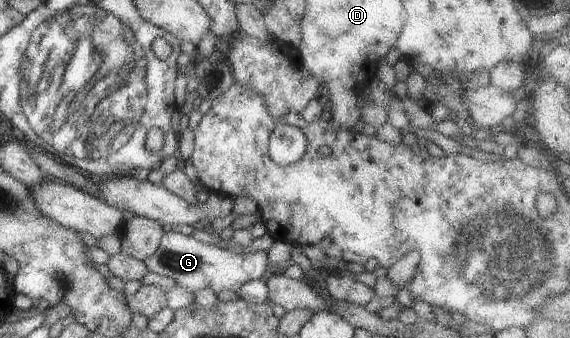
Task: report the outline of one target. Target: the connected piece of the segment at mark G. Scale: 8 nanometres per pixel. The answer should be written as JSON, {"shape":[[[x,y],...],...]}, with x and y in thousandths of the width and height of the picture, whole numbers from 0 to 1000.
{"shape":[[[295,680],[284,692],[277,734],[253,769],[251,781],[256,781],[263,808],[298,822],[337,867],[367,855],[381,873],[391,858],[414,864],[414,852],[421,852],[435,828],[458,822],[468,787],[467,746],[470,746],[467,713],[449,725],[444,746],[414,751],[404,737],[393,740],[340,710],[335,695],[326,698],[326,692],[311,692]]]}

